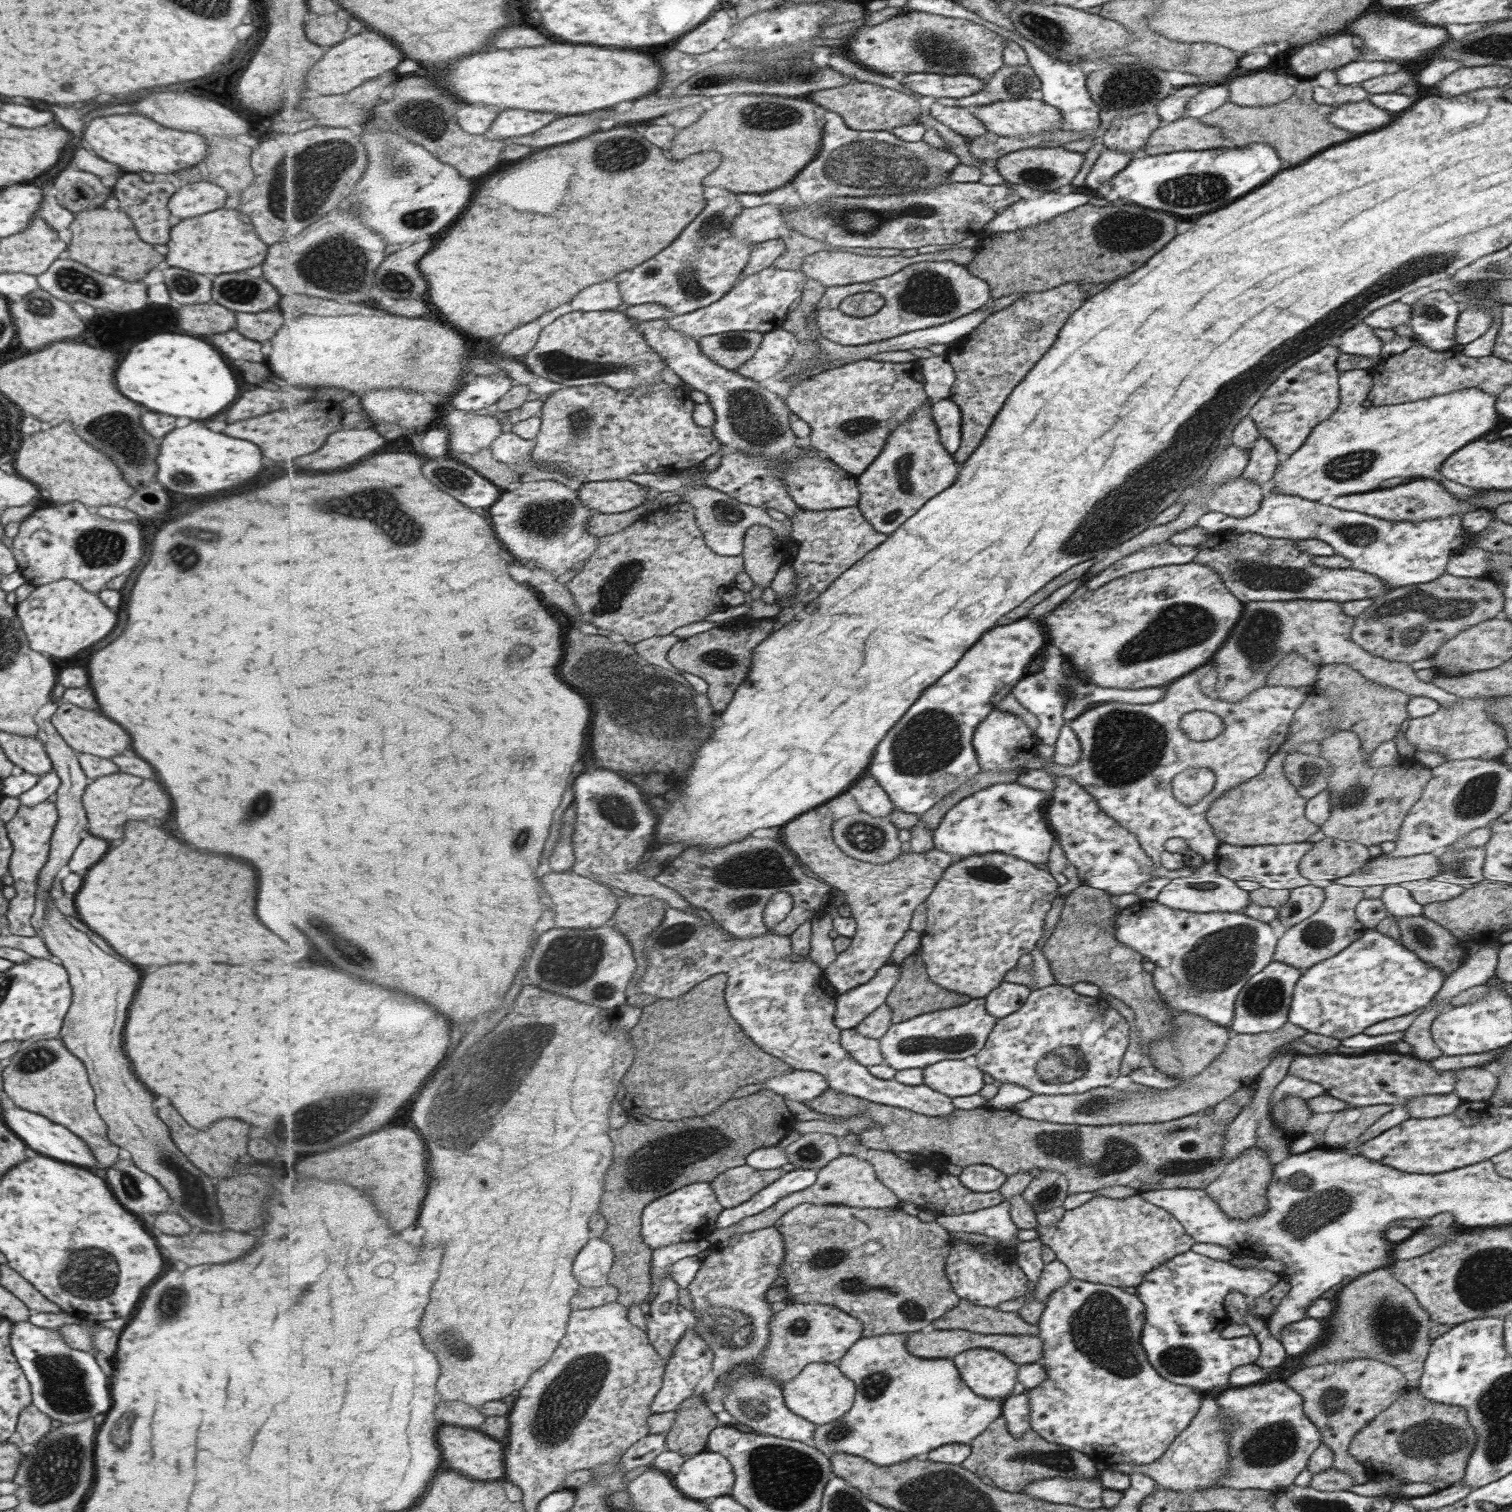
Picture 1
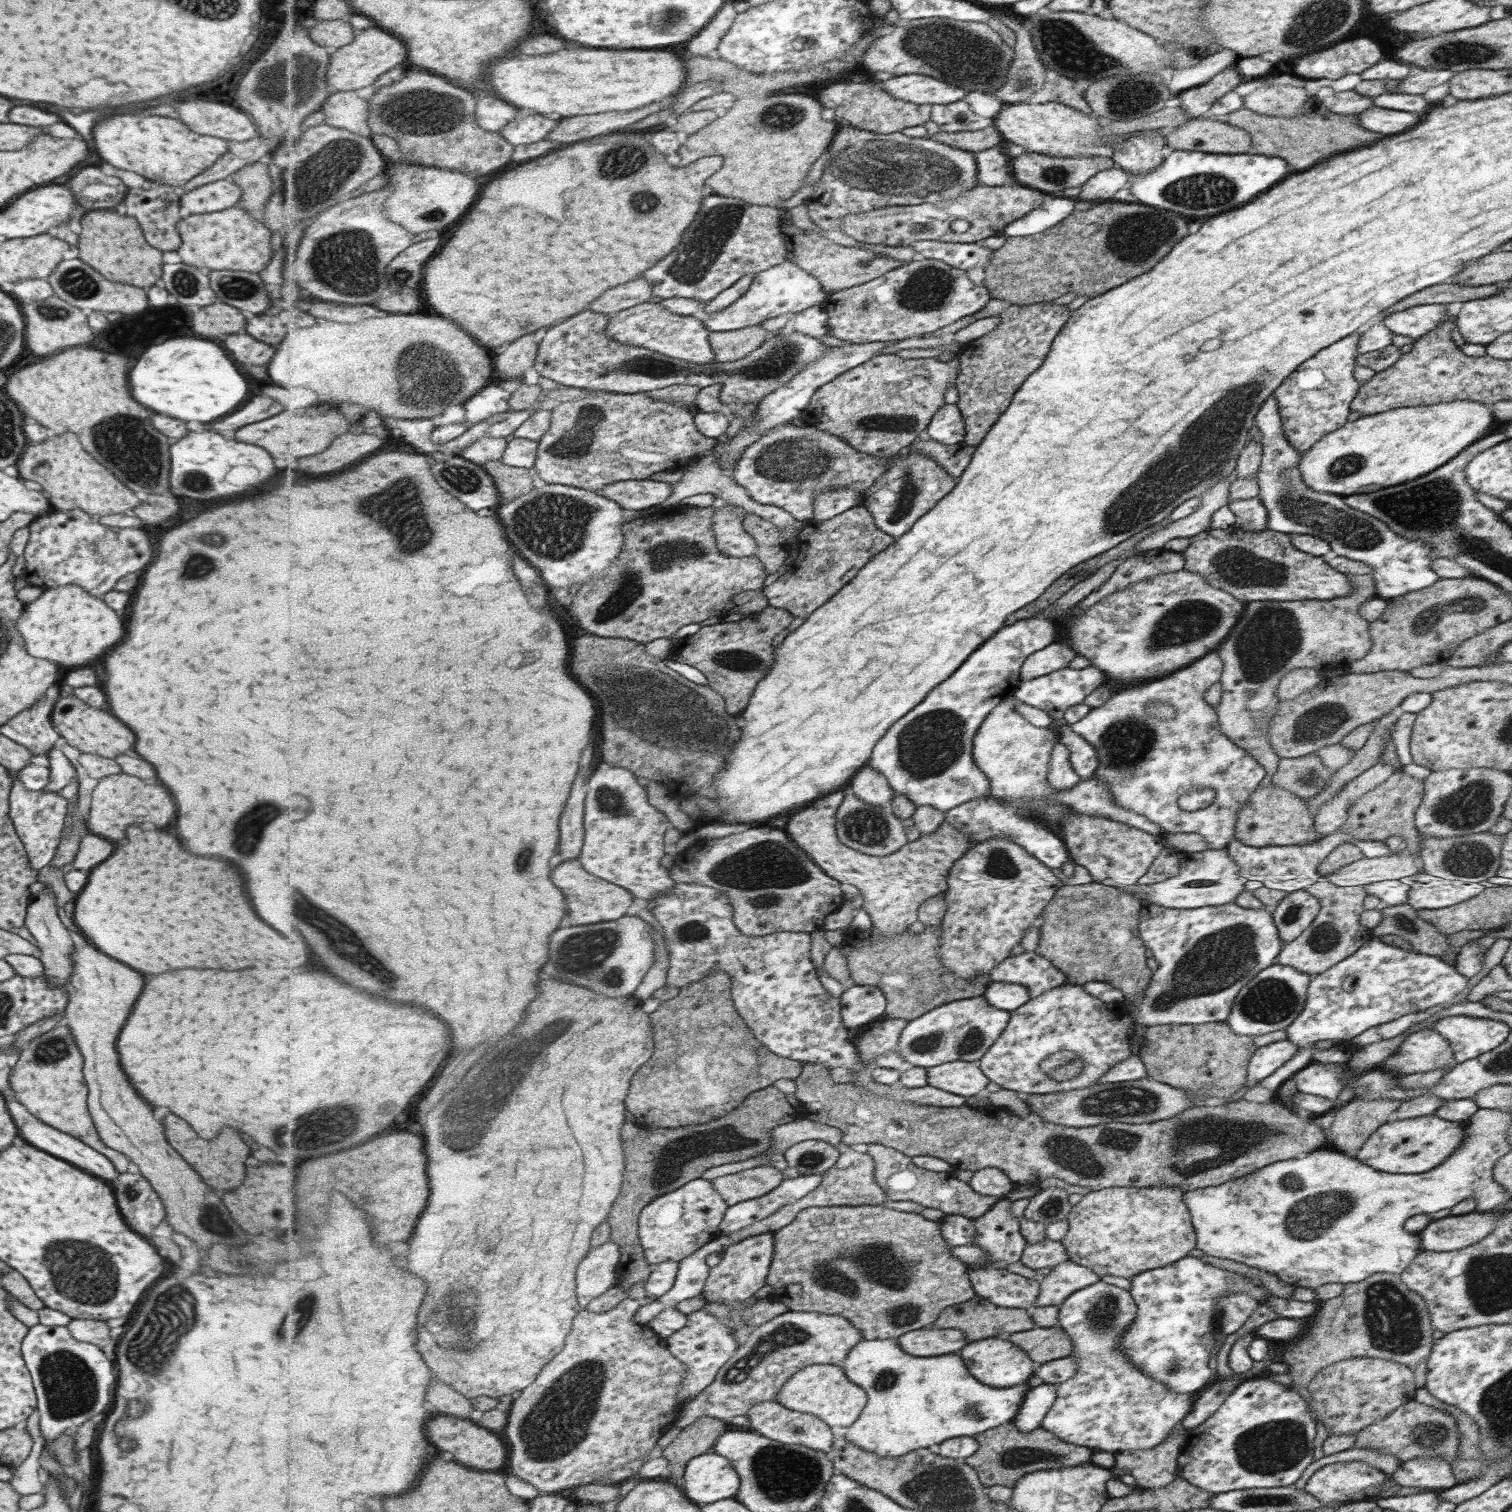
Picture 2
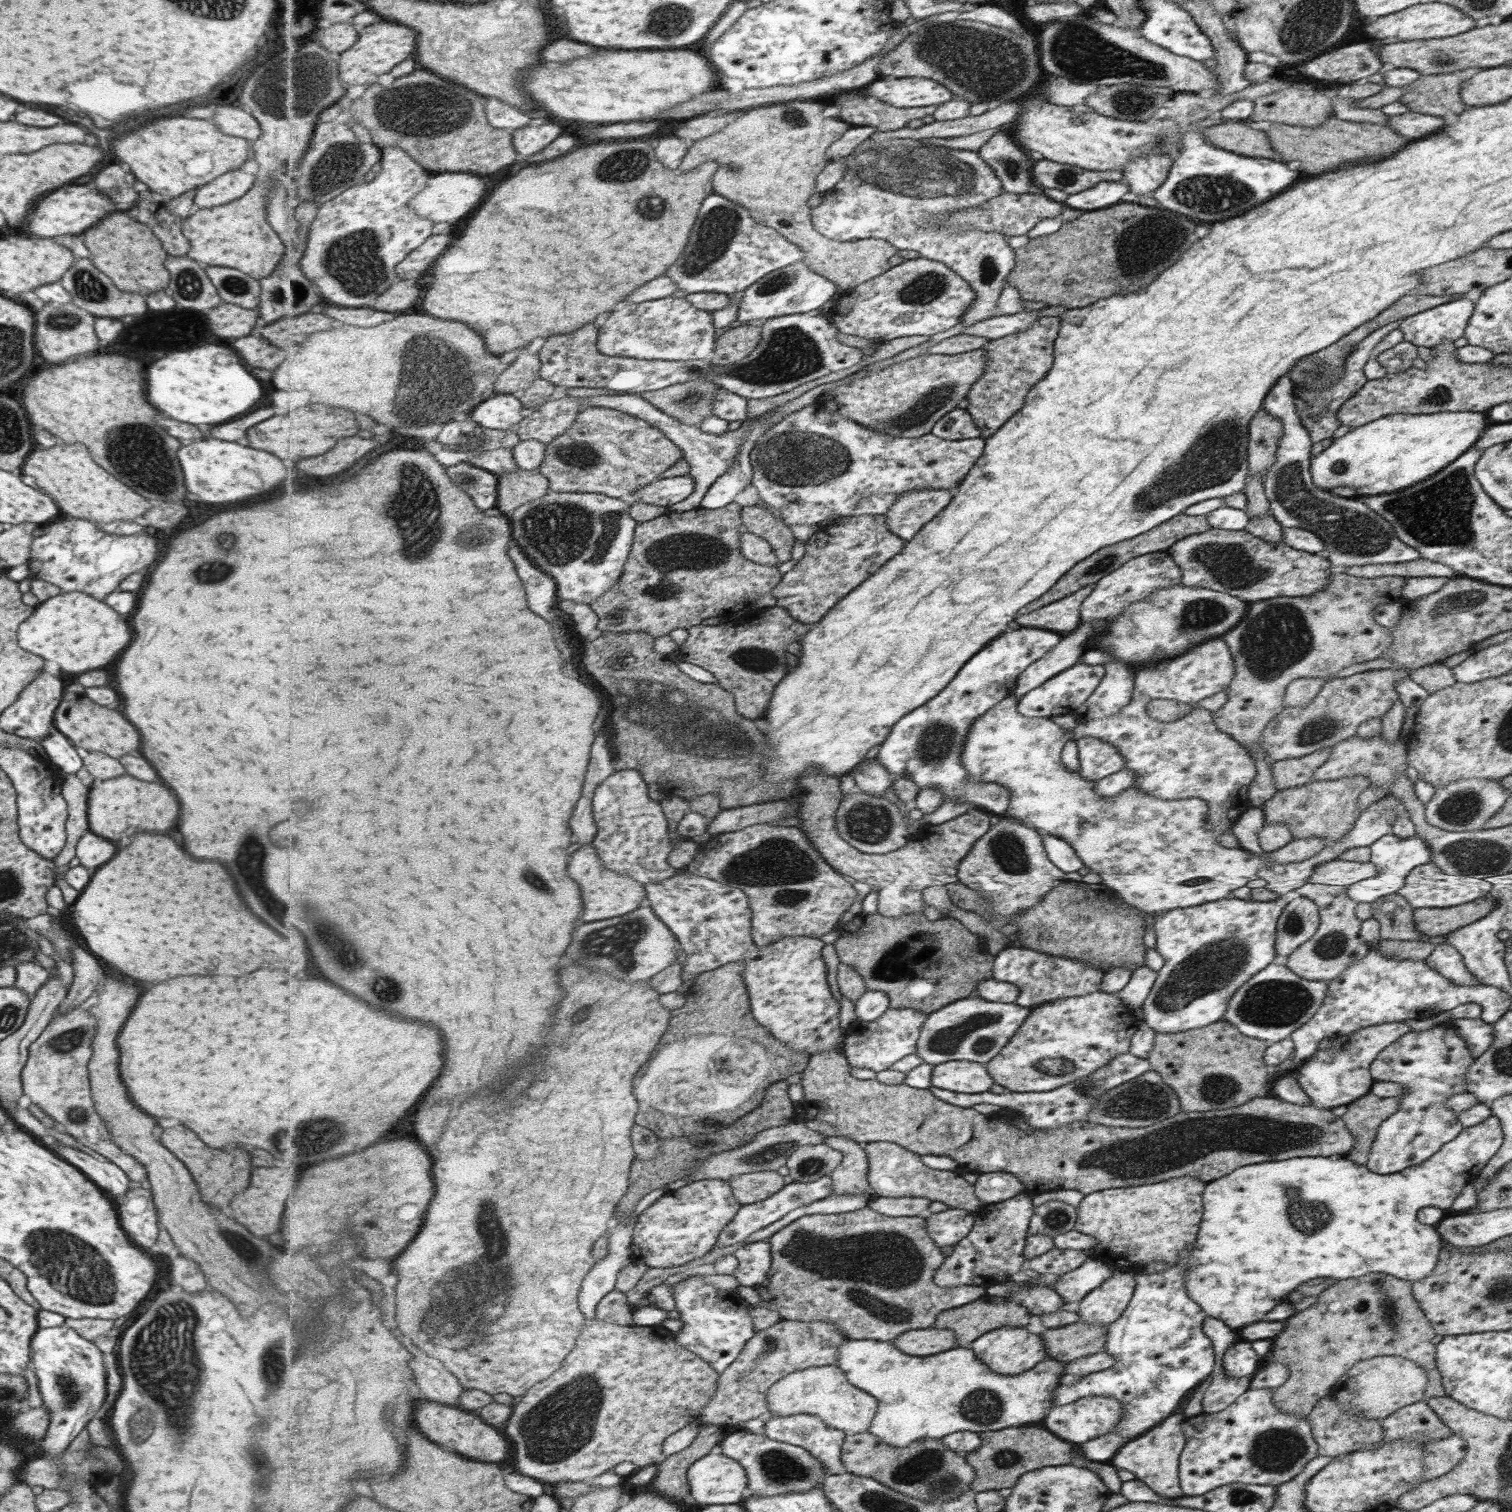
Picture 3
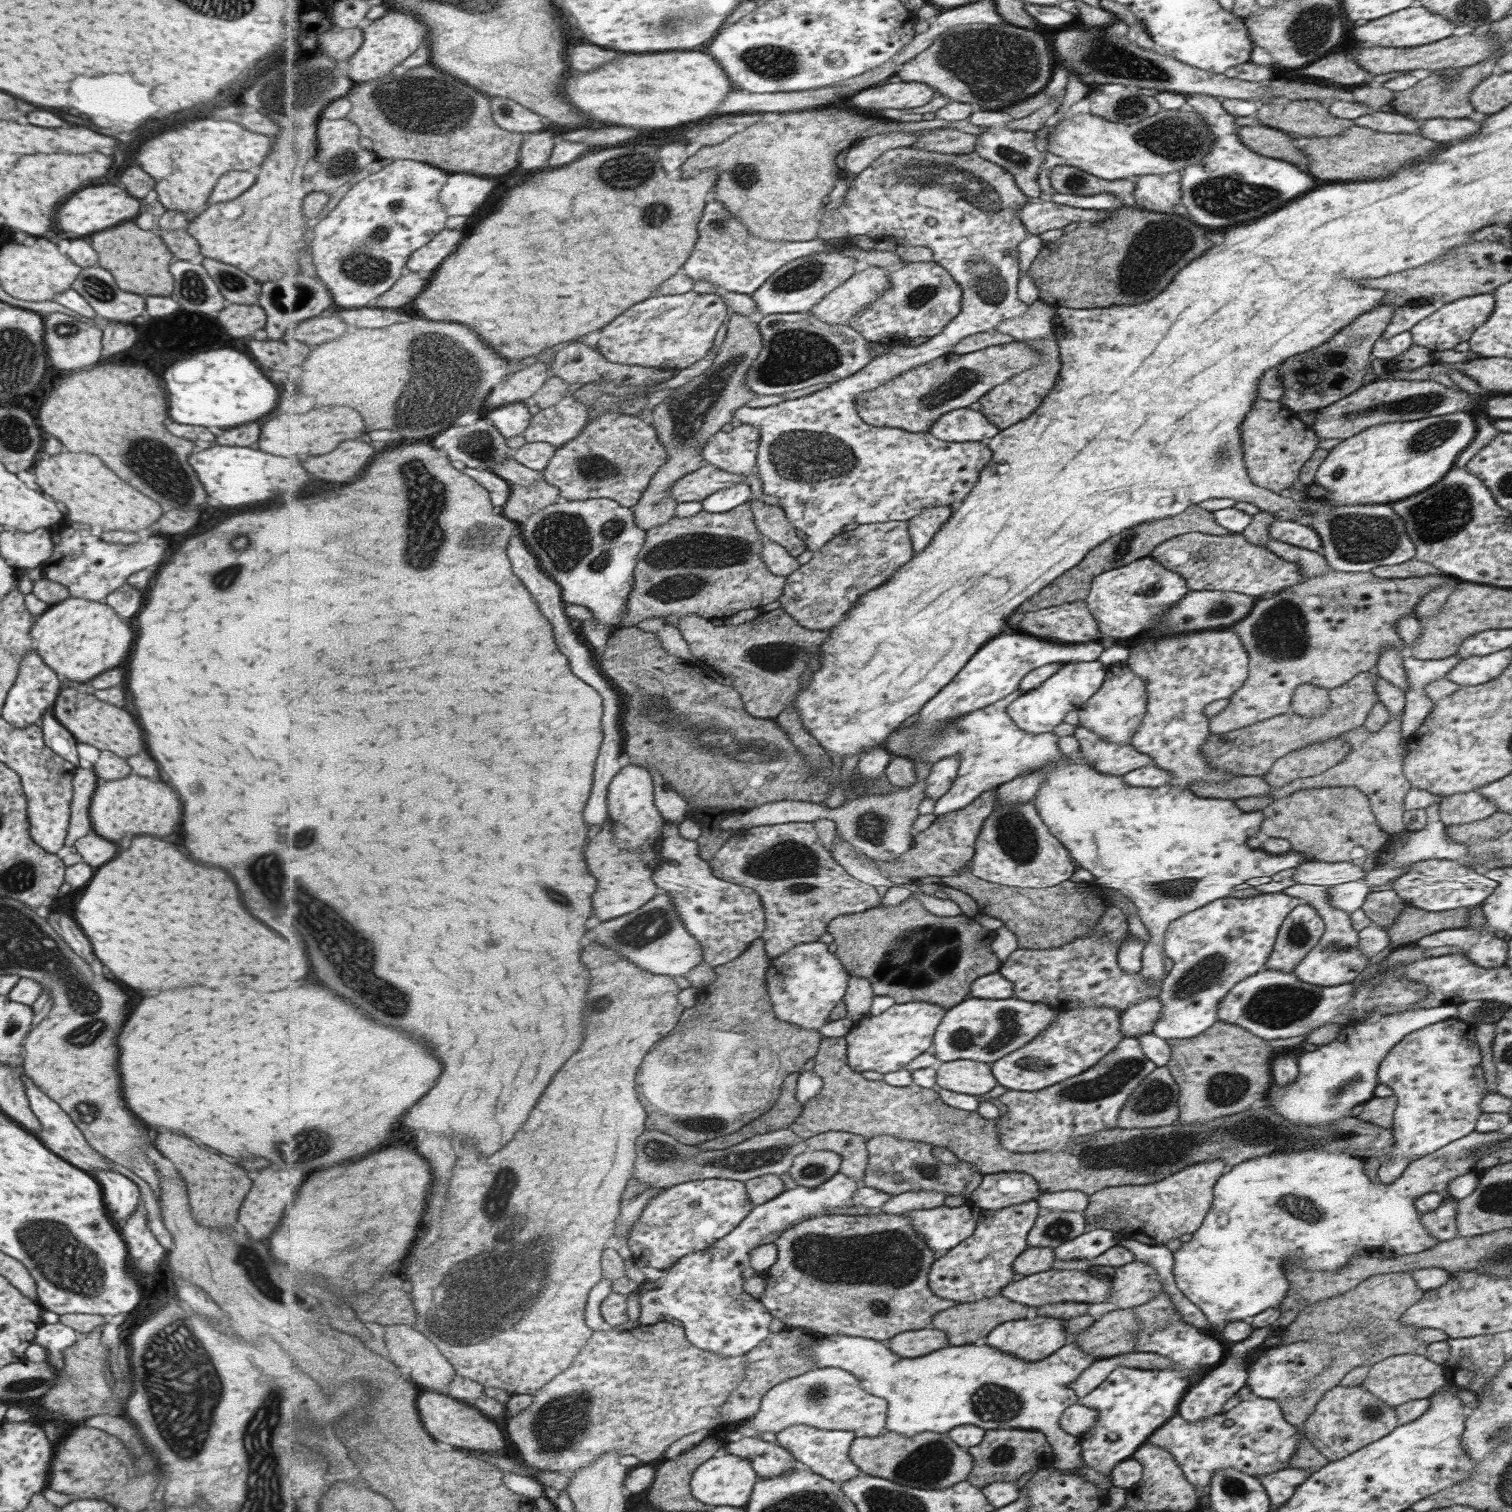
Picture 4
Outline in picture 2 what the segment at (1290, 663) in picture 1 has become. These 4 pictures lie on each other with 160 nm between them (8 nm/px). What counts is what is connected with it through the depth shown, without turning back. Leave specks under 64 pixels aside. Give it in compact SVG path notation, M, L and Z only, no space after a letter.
M1294 668L1277 682L1276 696L1279 700L1293 699L1321 682L1325 673L1313 668Z

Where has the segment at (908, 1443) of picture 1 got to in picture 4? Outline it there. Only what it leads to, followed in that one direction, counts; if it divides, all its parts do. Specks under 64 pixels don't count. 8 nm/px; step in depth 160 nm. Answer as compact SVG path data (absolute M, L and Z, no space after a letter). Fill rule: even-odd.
M837 1333L822 1338L810 1348L817 1368L835 1367L852 1372L866 1391L888 1400L888 1431L908 1437L929 1431L943 1434L961 1424L973 1424L983 1430L1039 1431L1052 1443L1056 1459L1053 1469L1068 1471L1083 1466L1080 1439L1057 1426L1065 1408L1077 1402L1072 1383L1097 1359L1083 1352L1077 1343L1068 1341L1044 1359L1026 1361L985 1344L953 1345L929 1356L901 1358L884 1341L869 1337ZM989 1384L1005 1392L985 1392Z

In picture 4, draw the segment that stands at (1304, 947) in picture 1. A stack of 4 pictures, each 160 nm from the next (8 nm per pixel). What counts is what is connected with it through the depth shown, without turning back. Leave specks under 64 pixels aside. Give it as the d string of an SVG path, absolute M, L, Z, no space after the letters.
M1297 884L1283 888L1281 893L1297 897L1301 902L1312 905L1324 921L1324 934L1320 936L1317 944L1305 955L1292 973L1301 981L1319 987L1331 987L1345 982L1351 982L1367 964L1367 956L1359 949L1359 932L1351 927L1349 912L1345 912L1329 903L1327 886L1315 884Z

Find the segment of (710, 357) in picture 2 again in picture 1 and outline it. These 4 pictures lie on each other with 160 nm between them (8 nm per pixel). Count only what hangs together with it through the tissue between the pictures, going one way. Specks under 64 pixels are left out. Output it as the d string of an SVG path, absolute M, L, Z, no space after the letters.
M653 319L648 321L637 321L636 326L646 338L647 344L654 348L667 362L684 384L690 385L694 390L703 392L707 397L707 403L715 409L716 423L712 428L727 452L737 450L753 455L761 455L768 459L783 459L786 466L786 474L783 478L790 486L790 495L801 505L801 508L817 511L836 511L838 508L857 507L860 503L859 477L842 469L837 463L819 452L817 449L809 449L807 452L801 447L804 443L792 430L791 410L787 407L786 401L767 390L761 388L756 380L741 376L740 372L724 368L711 360L703 351L700 339L693 338L683 331L671 328L668 320Z

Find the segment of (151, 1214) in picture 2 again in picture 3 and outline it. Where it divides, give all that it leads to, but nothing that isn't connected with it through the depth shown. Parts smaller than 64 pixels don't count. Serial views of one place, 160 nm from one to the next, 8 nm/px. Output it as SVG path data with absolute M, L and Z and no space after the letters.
M144 1186L129 1188L123 1197L115 1200L122 1231L137 1247L152 1250L158 1235L158 1219L150 1190Z

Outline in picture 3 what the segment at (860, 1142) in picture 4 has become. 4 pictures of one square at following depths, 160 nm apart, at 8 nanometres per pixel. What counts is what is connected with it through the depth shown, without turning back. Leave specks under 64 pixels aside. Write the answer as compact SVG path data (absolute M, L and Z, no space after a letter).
M848 1136L827 1137L824 1142L844 1154L841 1166L830 1174L834 1180L833 1194L875 1197L868 1179L870 1162L866 1147Z

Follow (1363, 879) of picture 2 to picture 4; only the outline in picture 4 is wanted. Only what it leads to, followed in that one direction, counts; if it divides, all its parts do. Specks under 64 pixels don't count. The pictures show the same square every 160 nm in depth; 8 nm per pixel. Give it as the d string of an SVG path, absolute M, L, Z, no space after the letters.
M1307 860L1294 868L1292 879L1297 884L1332 887L1361 879L1365 870L1351 861Z

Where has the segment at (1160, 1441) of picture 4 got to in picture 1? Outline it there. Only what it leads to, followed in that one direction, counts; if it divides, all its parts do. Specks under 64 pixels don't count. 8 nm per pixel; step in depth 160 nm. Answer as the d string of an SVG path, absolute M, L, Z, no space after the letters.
M1284 1381L1229 1386L1215 1399L1226 1420L1232 1420L1228 1442L1231 1463L1227 1475L1221 1480L1221 1486L1225 1488L1275 1491L1279 1486L1289 1486L1322 1441L1318 1428L1303 1416L1303 1397Z

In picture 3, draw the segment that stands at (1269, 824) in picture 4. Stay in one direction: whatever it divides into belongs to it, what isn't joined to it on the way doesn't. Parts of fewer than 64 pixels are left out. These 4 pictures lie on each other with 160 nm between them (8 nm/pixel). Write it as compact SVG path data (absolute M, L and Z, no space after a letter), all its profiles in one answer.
M1345 776L1335 780L1311 780L1300 787L1277 790L1259 808L1264 813L1266 822L1280 822L1292 829L1294 843L1308 836L1324 838L1325 845L1331 845L1337 839L1344 838L1358 819L1358 799L1360 792L1368 787L1364 776Z

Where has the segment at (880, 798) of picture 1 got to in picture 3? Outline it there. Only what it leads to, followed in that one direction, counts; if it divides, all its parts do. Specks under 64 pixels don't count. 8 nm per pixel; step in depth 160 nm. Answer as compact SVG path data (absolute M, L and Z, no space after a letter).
M877 758L865 759L854 768L855 784L865 793L878 797L891 794L895 776L893 776Z

